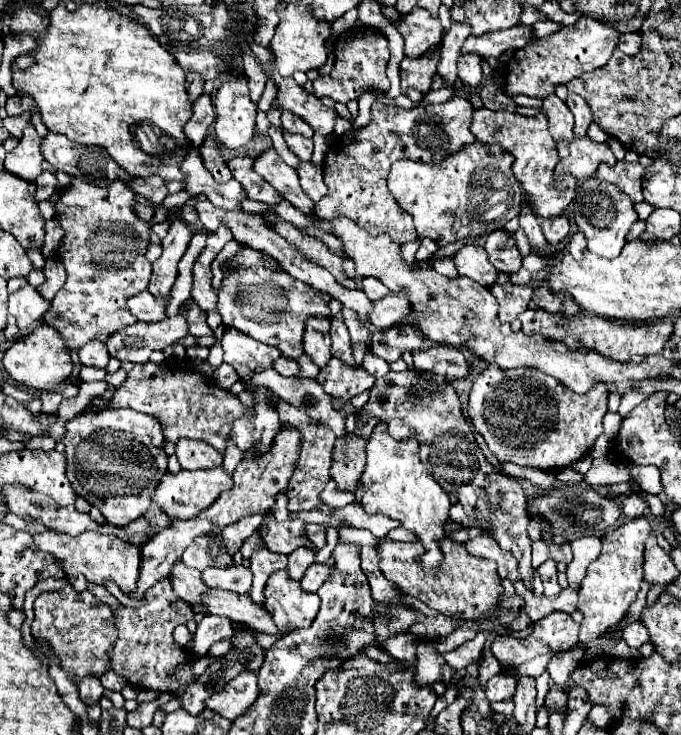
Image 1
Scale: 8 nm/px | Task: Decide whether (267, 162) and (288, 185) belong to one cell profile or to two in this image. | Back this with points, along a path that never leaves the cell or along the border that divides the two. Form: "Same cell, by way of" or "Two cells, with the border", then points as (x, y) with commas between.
Same cell, by way of (278, 174)

